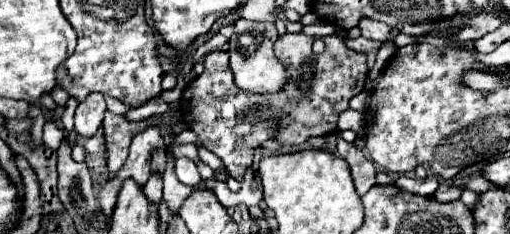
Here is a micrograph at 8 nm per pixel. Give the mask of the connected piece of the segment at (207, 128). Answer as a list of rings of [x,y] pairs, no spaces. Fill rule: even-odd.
[[[285,34],[281,36],[279,62],[285,66],[287,88],[277,94],[253,94],[239,90],[229,70],[227,52],[207,54],[203,74],[197,76],[183,92],[179,106],[181,118],[203,140],[203,146],[225,164],[235,180],[243,180],[253,164],[253,150],[265,140],[277,140],[283,146],[303,144],[313,136],[327,136],[337,130],[337,118],[349,108],[349,100],[363,92],[367,78],[367,56],[353,52],[339,36],[325,36],[325,52],[313,52],[313,36]]]

